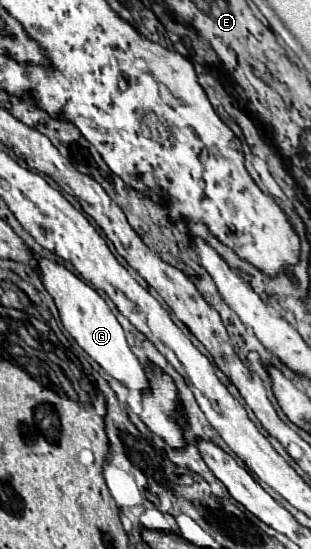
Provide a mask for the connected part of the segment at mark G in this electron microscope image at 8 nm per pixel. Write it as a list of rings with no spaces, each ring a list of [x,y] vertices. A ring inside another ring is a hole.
[[[36,257],[36,273],[46,287],[46,291],[52,295],[64,329],[74,337],[74,341],[114,379],[118,379],[124,387],[146,391],[150,387],[144,367],[140,365],[138,357],[132,353],[130,345],[126,343],[124,329],[106,305],[106,301],[96,293],[96,289],[88,287],[78,275],[70,273],[62,263],[56,263],[46,257]]]

